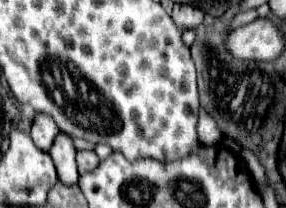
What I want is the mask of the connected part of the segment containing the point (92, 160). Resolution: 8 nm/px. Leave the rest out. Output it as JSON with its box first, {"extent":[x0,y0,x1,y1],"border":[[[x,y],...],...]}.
{"extent":[77,150,99,172],"border":[[[81,150],[77,152],[77,166],[79,166],[79,172],[93,172],[97,166],[99,166],[99,158],[93,150]]]}

